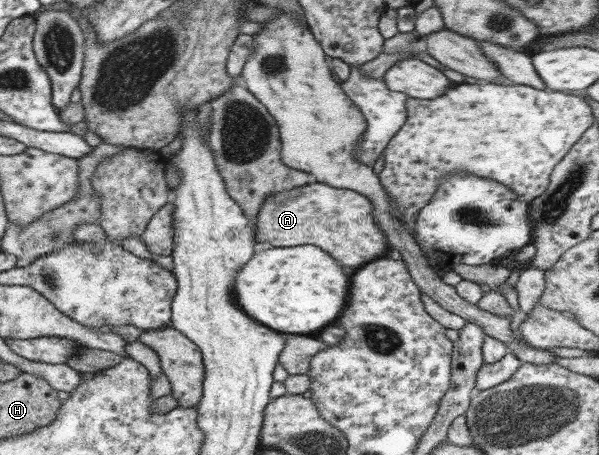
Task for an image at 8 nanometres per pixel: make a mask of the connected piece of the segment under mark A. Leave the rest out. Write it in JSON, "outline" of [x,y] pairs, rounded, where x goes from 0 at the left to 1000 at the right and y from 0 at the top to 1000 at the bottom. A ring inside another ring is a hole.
{"outline":[[[516,404],[447,433],[432,457],[422,497],[426,532],[446,532],[456,543],[479,545],[523,536],[543,549],[566,580],[599,589],[646,560],[649,536],[623,481],[623,457],[609,431],[589,418],[554,413],[543,404]]]}

